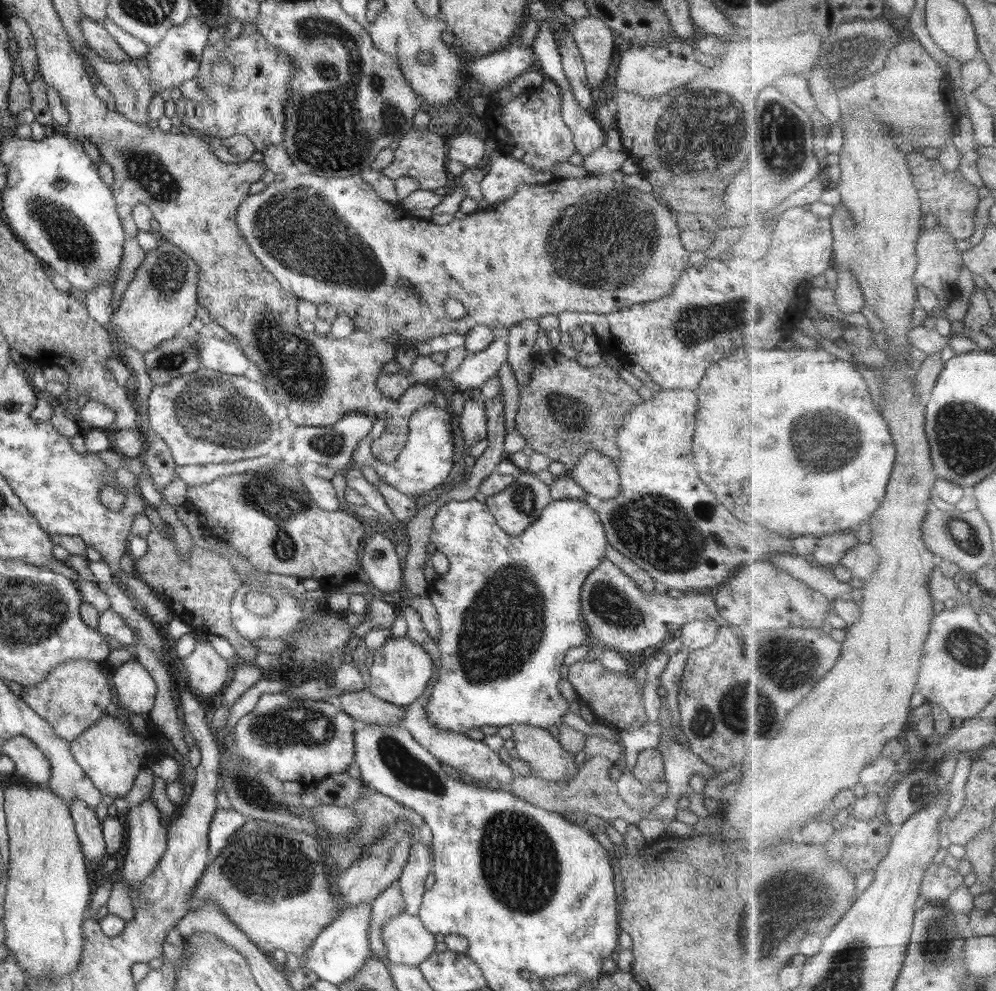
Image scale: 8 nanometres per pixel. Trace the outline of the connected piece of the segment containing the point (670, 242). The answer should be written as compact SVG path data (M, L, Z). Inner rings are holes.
M300 174L295 178L286 178L285 176L278 177L277 180L270 183L263 191L248 195L248 197L244 198L240 206L238 206L238 211L236 211L236 224L238 224L238 228L240 228L240 232L242 236L246 238L246 242L248 242L248 246L250 246L250 250L256 255L256 258L260 260L260 262L264 265L266 270L269 270L273 275L274 278L281 284L283 290L286 290L289 294L292 294L294 297L300 298L302 300L308 301L313 303L314 305L322 305L322 304L330 304L334 305L336 308L339 308L340 313L346 313L348 317L352 317L354 321L354 328L362 329L372 337L376 337L378 339L388 339L388 338L396 338L398 341L398 347L404 346L405 348L414 348L414 343L416 341L424 341L426 339L430 339L432 337L436 337L436 335L440 335L440 333L458 333L461 335L467 335L470 332L471 328L474 326L484 325L487 327L492 327L493 329L496 327L507 327L510 328L518 323L524 321L538 321L541 317L546 315L558 315L562 312L578 312L578 313L591 313L591 314L611 314L627 307L633 305L640 305L647 302L652 302L656 300L660 300L663 296L666 296L672 292L674 285L676 284L677 280L681 277L683 272L686 272L686 267L689 265L688 257L690 256L691 252L688 252L682 244L681 241L681 230L678 226L676 218L674 218L675 213L671 211L668 206L660 200L654 193L646 193L640 191L636 188L632 188L624 181L618 182L610 176L606 175L586 175L583 177L572 177L572 178L557 178L549 183L539 185L539 184L526 184L522 185L522 187L518 187L516 191L514 191L514 195L508 198L508 201L504 201L500 203L496 207L488 206L486 209L478 212L472 212L471 214L467 214L466 218L454 219L452 223L446 225L438 225L432 223L431 220L427 219L420 219L416 216L413 216L409 213L408 210L402 209L398 204L392 204L383 200L381 197L376 194L374 191L373 186L369 183L366 183L361 177L361 175L354 175L350 177L330 177L326 178L317 174ZM448 298L454 298L456 301L460 302L464 305L464 308L467 310L466 316L463 318L456 318L452 319L446 310L444 310L444 300Z

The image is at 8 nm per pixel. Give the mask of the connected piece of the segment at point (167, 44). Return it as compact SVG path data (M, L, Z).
M190 15L183 24L170 28L157 48L150 49L145 56L149 65L147 75L150 85L155 84L152 88L155 88L156 95L167 95L171 87L178 88L182 82L195 79L210 31L211 29L202 20Z

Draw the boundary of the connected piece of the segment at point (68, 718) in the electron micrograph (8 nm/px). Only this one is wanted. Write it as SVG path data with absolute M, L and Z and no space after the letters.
M74 659L62 661L48 673L48 677L44 677L44 681L32 687L22 687L20 696L36 714L52 726L60 738L76 740L88 726L96 724L113 707L112 692L106 676L108 670L104 669L106 663Z

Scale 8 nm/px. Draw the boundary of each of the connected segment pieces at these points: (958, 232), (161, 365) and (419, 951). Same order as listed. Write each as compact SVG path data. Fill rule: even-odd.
M920 152L908 154L916 184L920 189L920 196L923 198L923 210L925 214L934 214L939 222L946 226L946 230L958 240L969 240L976 232L978 224L978 208L980 208L980 187L968 181L961 170L950 171L942 164L941 160L926 158Z
M188 327L173 339L160 342L160 346L143 354L146 370L154 385L165 385L178 375L190 374L201 368L192 333L196 332Z
M408 912L390 918L382 926L386 958L396 964L419 967L434 952L434 938L419 916Z

